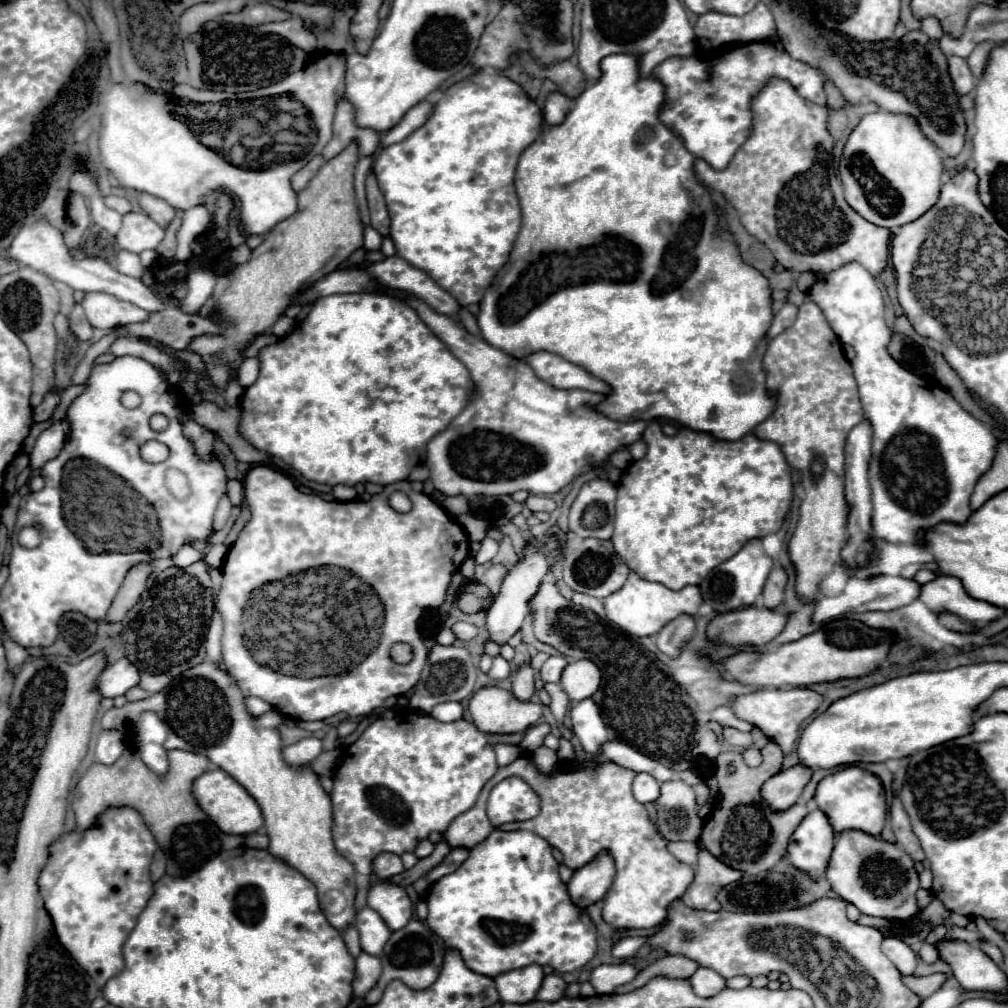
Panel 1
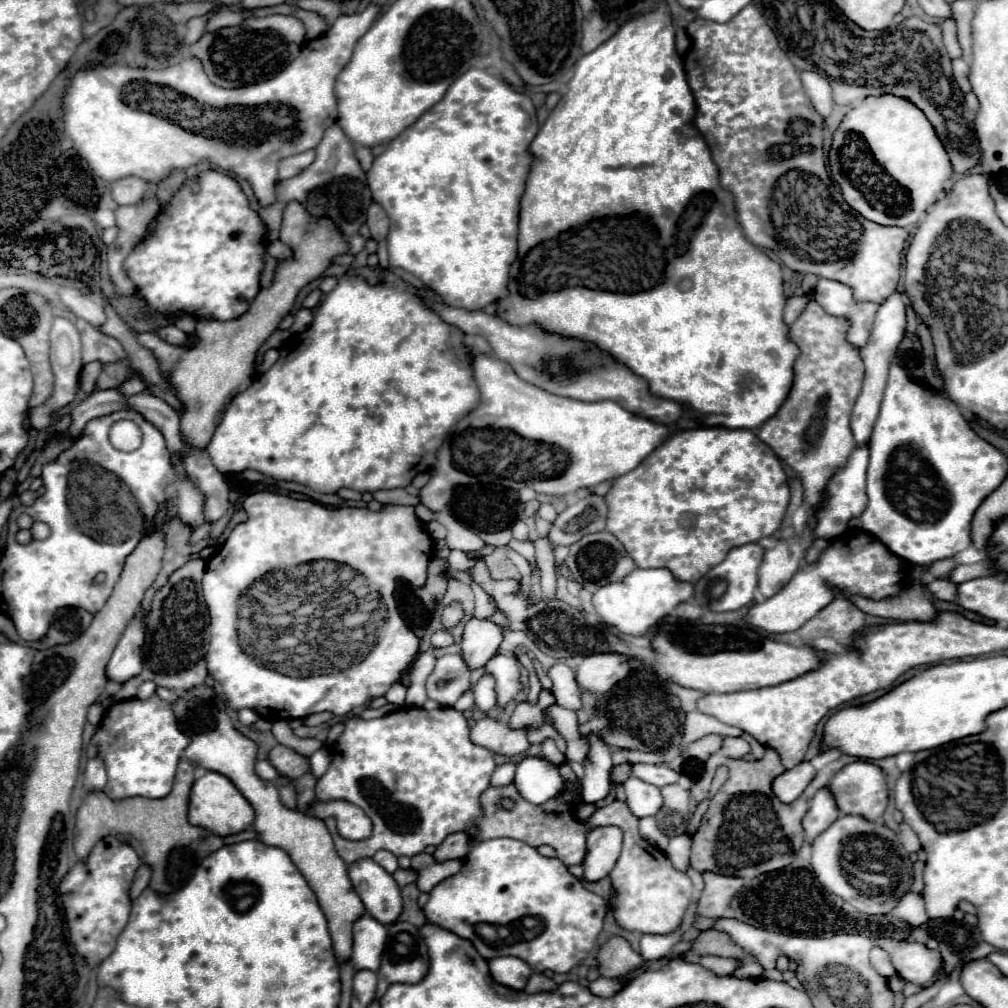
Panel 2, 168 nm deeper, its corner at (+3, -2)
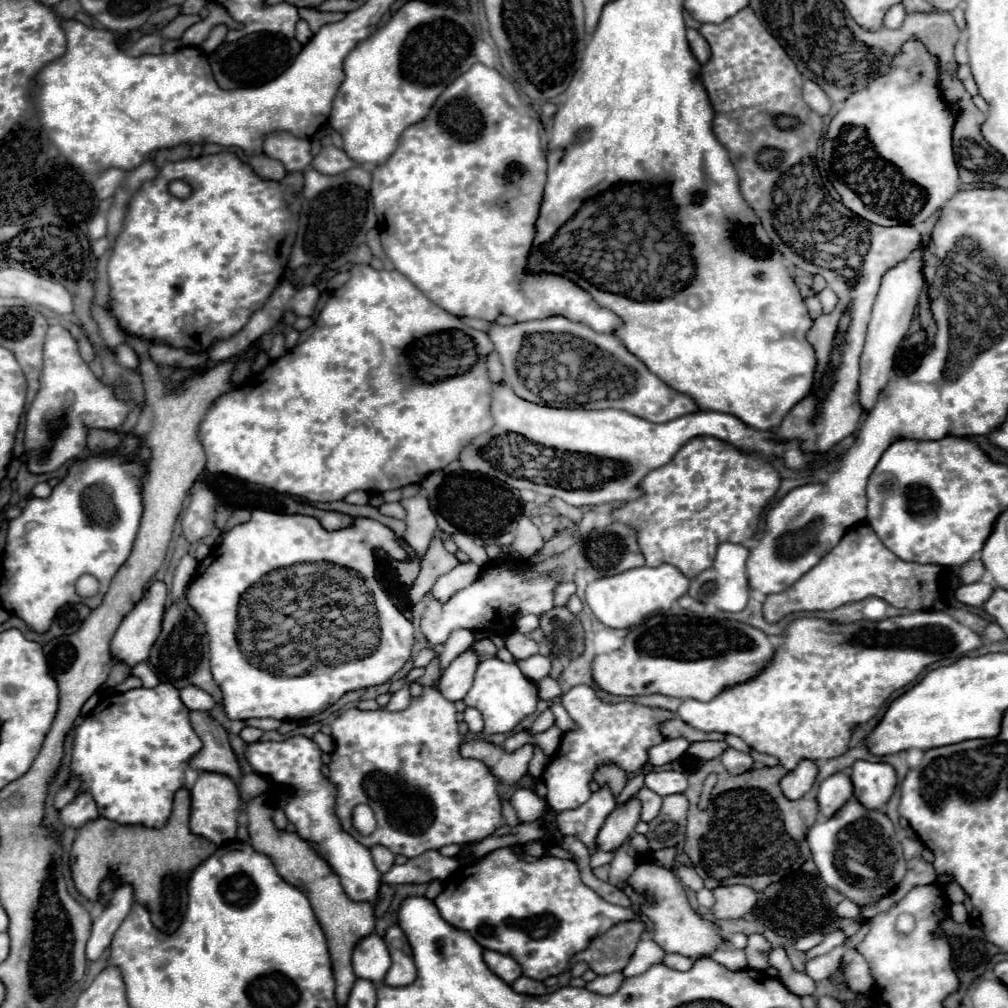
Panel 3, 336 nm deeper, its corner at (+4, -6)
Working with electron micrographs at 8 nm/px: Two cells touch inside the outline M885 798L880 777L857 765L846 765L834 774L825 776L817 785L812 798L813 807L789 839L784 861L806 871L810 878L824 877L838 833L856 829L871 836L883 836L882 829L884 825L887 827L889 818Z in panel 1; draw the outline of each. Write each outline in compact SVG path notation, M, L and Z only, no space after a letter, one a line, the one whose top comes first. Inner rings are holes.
M846 765L820 780L812 798L812 806L825 812L837 834L843 830L856 829L871 836L883 836L882 829L884 825L887 827L889 818L889 807L885 798L879 776L857 765Z
M811 807L789 839L784 861L806 871L810 878L824 877L836 835L825 812Z

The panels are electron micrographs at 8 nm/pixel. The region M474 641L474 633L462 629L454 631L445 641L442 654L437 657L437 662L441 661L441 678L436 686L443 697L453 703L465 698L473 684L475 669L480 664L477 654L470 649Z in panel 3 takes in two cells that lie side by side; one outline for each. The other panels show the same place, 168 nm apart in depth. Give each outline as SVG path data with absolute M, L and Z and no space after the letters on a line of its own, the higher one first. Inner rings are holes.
M459 629L449 635L449 639L444 643L444 650L437 657L437 662L441 661L439 670L445 671L445 668L459 656L462 652L470 649L473 642L476 641L474 633Z
M468 649L459 654L445 671L439 672L441 678L439 683L436 682L436 686L446 700L457 703L465 698L466 692L469 692L470 685L473 684L474 672L478 664L480 660L477 654Z

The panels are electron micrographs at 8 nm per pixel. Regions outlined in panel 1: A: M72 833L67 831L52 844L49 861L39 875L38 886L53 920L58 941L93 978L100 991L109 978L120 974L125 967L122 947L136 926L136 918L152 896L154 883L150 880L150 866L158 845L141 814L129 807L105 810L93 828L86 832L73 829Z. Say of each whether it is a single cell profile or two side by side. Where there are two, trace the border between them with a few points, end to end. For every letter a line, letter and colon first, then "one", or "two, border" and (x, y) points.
A: one

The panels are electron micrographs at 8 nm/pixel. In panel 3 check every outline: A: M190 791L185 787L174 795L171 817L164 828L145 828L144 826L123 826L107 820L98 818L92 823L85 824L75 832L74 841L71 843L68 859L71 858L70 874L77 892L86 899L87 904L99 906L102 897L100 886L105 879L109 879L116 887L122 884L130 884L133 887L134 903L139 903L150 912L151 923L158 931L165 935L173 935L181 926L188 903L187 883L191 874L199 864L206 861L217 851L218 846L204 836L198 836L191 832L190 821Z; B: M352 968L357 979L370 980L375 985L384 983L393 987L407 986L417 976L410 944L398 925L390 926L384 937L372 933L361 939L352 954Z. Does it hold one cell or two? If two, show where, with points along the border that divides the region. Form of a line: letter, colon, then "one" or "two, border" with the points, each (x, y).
A: one
B: two, border (383, 937), (382, 940), (390, 960), (390, 966), (382, 979), (383, 982)

